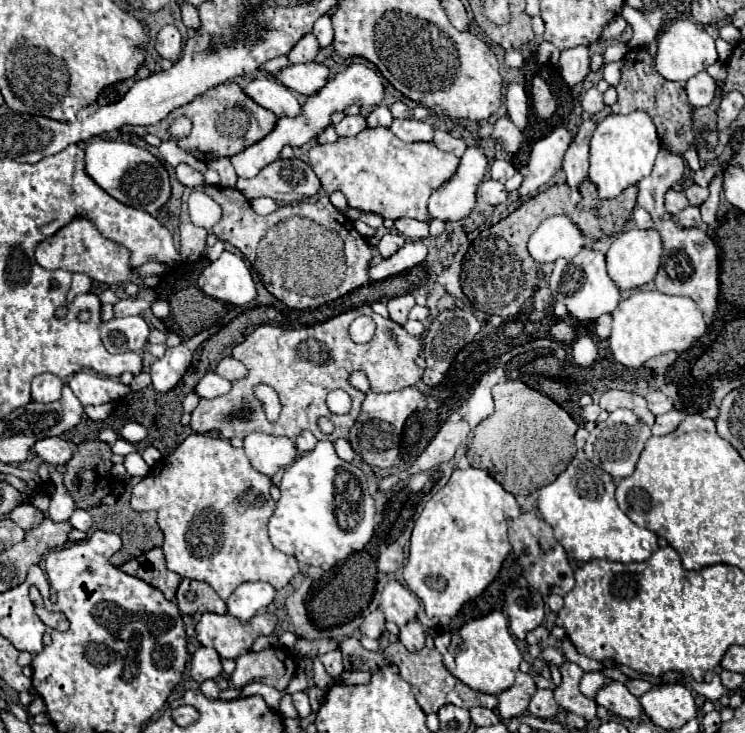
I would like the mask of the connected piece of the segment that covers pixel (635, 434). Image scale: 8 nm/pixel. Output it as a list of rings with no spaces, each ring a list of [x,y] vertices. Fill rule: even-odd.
[[[616,409],[610,413],[610,417],[606,421],[600,421],[594,431],[590,433],[588,441],[586,441],[586,457],[598,465],[600,469],[604,469],[606,473],[610,473],[612,477],[628,477],[634,473],[636,461],[644,449],[644,443],[650,439],[650,427],[644,425],[644,421],[640,421],[632,411],[628,409]]]

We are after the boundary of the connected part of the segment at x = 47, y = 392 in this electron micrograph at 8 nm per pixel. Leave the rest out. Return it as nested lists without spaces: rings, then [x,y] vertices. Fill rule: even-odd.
[[[42,373],[38,377],[34,377],[32,381],[32,401],[38,403],[52,403],[60,399],[62,393],[62,379],[58,379],[52,373]]]

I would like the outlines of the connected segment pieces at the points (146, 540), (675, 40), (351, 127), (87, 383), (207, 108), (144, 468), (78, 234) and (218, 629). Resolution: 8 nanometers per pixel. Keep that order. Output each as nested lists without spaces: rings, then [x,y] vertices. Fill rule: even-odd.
[[[126,491],[114,505],[100,505],[100,507],[94,507],[88,511],[94,519],[94,525],[92,529],[88,529],[88,533],[96,531],[96,529],[102,529],[102,531],[112,531],[116,535],[122,537],[122,549],[110,559],[112,565],[120,567],[124,565],[126,561],[130,561],[132,557],[138,557],[140,553],[146,553],[154,547],[162,547],[162,541],[164,541],[164,535],[156,523],[156,513],[154,511],[134,511],[130,509],[130,491]]]
[[[676,19],[672,21],[666,31],[658,37],[658,51],[656,51],[656,59],[654,59],[654,67],[656,71],[668,79],[668,81],[678,81],[678,83],[686,83],[688,77],[706,71],[708,65],[714,65],[718,61],[718,53],[714,47],[714,39],[696,23],[692,23],[690,19]]]
[[[348,115],[348,117],[344,117],[344,119],[336,125],[336,133],[338,133],[340,137],[358,135],[364,127],[366,127],[366,117],[362,117],[362,115]]]
[[[80,371],[68,381],[74,395],[80,399],[82,405],[100,405],[108,401],[118,401],[124,395],[128,395],[132,389],[128,385],[122,385],[116,379],[100,377],[90,371]]]
[[[226,81],[224,85],[216,85],[216,89],[208,89],[204,95],[196,97],[196,101],[190,101],[188,105],[174,109],[164,121],[150,125],[148,131],[152,135],[160,137],[162,141],[166,141],[166,139],[170,139],[170,133],[168,133],[170,123],[180,115],[184,115],[192,121],[192,131],[188,137],[178,139],[178,147],[202,161],[210,161],[210,159],[218,159],[218,157],[232,157],[232,155],[244,151],[246,147],[262,141],[274,129],[274,125],[278,121],[278,117],[272,111],[254,103],[242,91],[242,87],[234,81]]]
[[[130,453],[130,455],[126,455],[124,467],[126,467],[126,471],[128,471],[130,477],[146,477],[146,475],[148,475],[148,469],[150,469],[150,467],[146,465],[146,461],[142,459],[140,453]]]
[[[76,217],[68,225],[64,225],[60,231],[56,231],[52,237],[42,241],[36,247],[36,261],[44,269],[66,269],[66,271],[78,271],[86,273],[90,279],[106,283],[106,285],[118,285],[118,283],[136,283],[140,281],[140,275],[130,265],[130,251],[112,241],[106,239],[96,225],[86,217]]]
[[[204,613],[196,623],[196,639],[204,647],[216,649],[222,659],[236,659],[240,653],[248,653],[260,635],[272,635],[276,623],[272,613],[260,613],[246,623],[228,613]]]

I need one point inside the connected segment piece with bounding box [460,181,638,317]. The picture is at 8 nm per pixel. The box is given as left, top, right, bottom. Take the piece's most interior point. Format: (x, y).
(498, 276)

